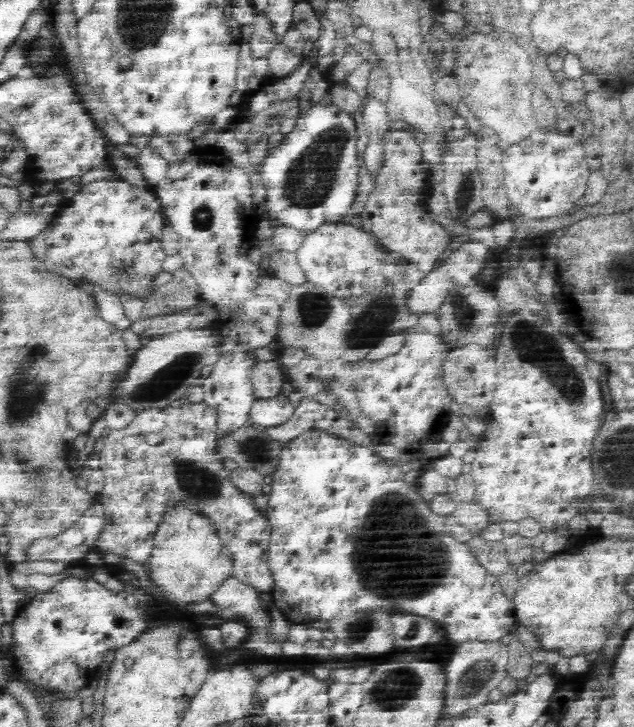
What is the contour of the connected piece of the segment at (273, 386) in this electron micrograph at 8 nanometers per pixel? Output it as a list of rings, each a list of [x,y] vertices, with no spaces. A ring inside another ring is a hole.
[[[279,361],[256,362],[256,366],[250,370],[254,396],[257,399],[274,398],[281,394],[281,384],[284,384],[285,374],[282,374]]]

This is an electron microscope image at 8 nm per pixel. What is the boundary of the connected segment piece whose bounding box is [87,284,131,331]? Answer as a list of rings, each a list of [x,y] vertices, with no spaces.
[[[96,284],[88,286],[87,289],[96,299],[101,317],[107,323],[110,323],[120,331],[131,328],[130,319],[126,316],[123,304],[120,302],[120,299],[116,294]]]

